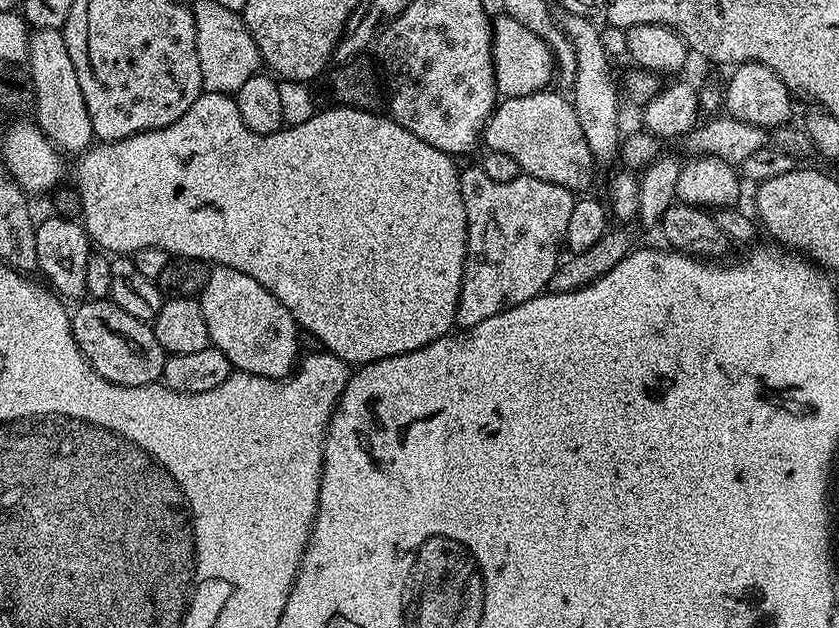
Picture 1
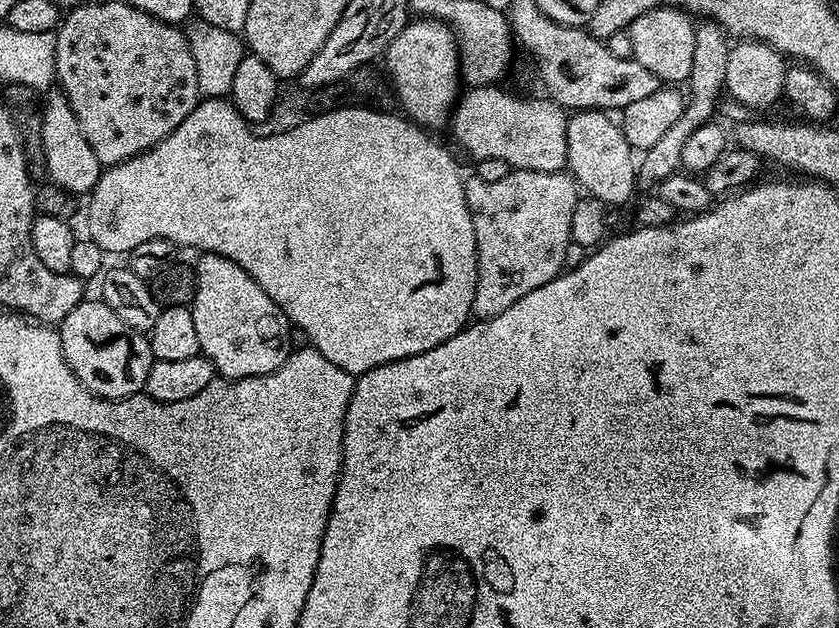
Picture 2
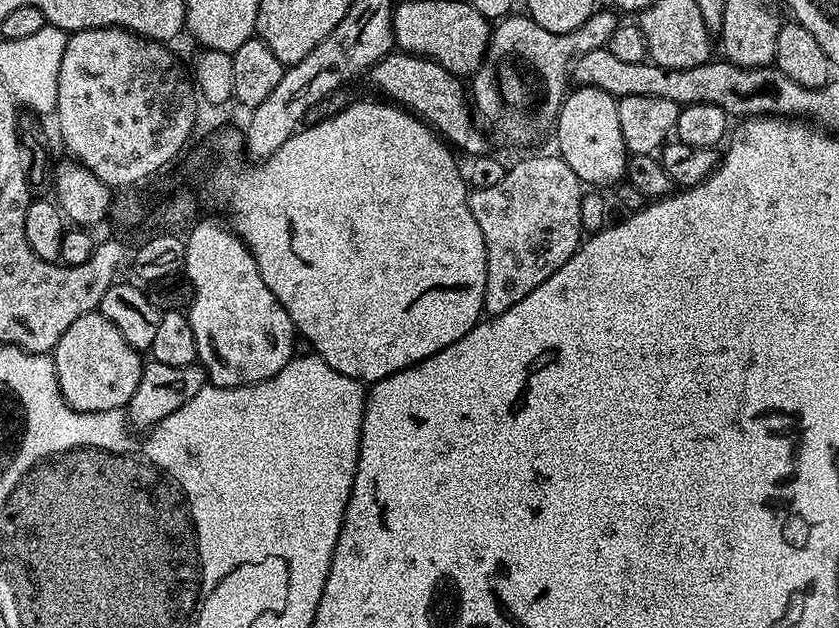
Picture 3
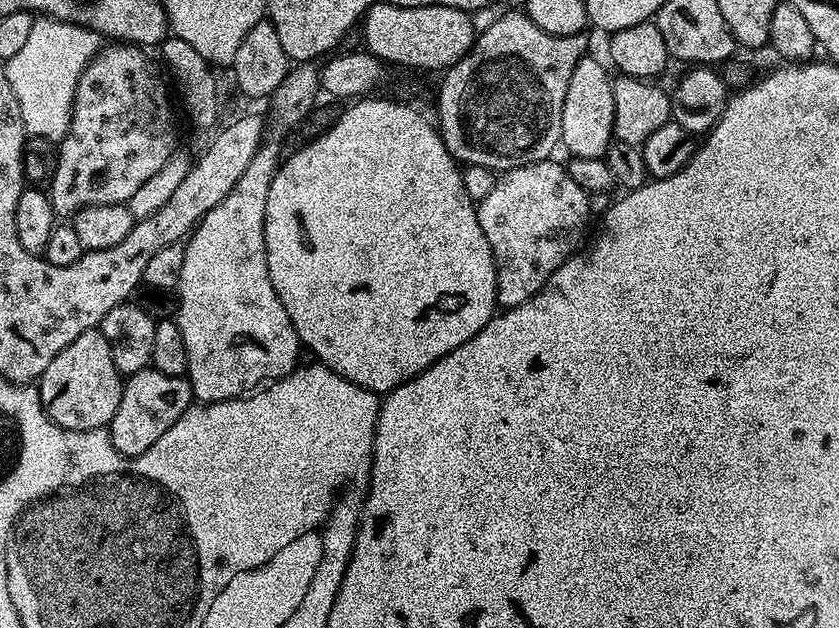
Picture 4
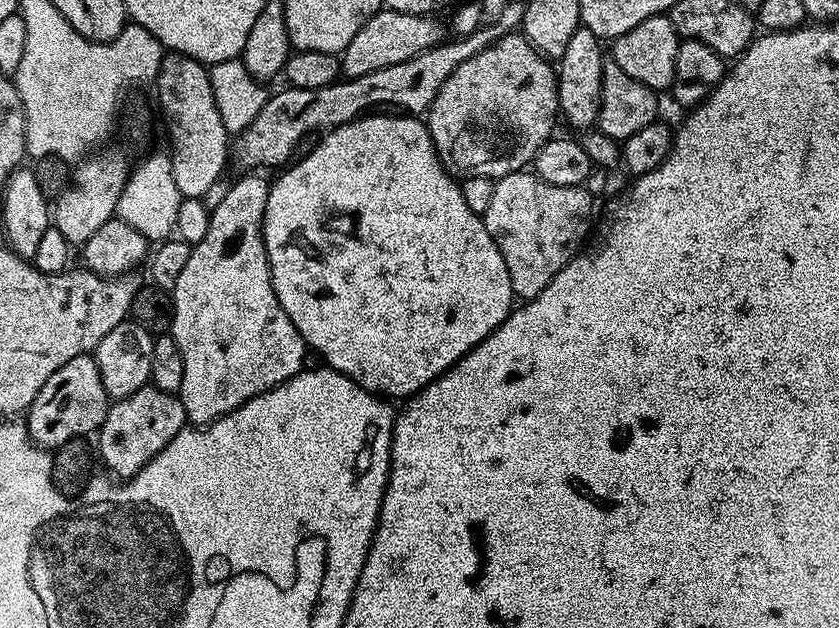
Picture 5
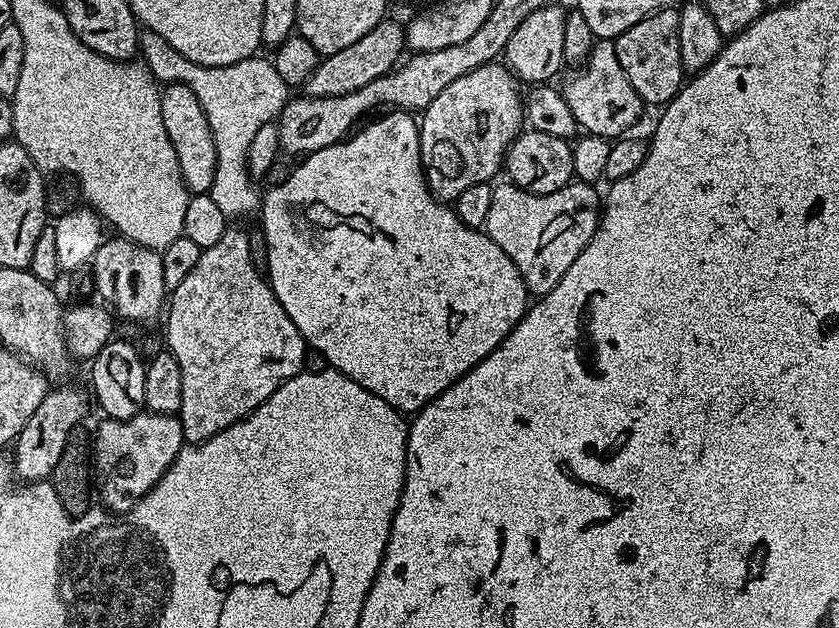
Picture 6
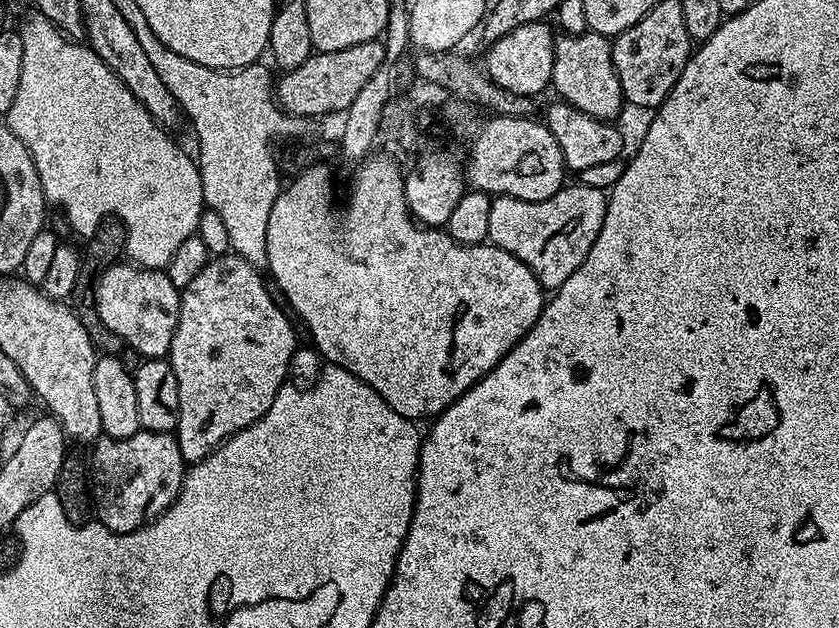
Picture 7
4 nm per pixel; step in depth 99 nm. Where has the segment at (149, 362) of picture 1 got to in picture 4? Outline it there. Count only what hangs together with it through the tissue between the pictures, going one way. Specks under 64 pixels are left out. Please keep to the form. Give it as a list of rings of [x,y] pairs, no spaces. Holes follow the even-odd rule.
[[[98,330],[83,332],[62,354],[46,366],[38,381],[44,413],[53,424],[71,432],[85,432],[111,424],[118,402],[122,402],[125,377],[114,366],[110,342]]]

